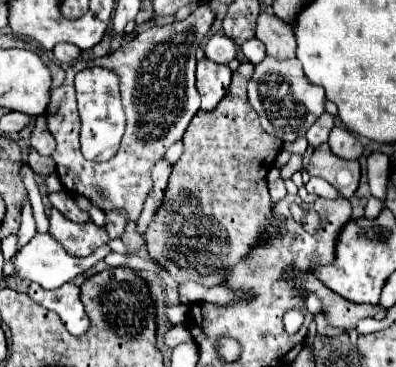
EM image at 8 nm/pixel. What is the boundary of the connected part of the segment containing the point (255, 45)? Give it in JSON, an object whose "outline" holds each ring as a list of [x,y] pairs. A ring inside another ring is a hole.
{"outline":[[[256,37],[251,38],[251,40],[247,40],[243,46],[241,46],[241,51],[245,54],[245,58],[249,60],[249,62],[261,62],[263,58],[265,58],[265,46],[263,46],[263,42],[261,40],[257,40]]]}

